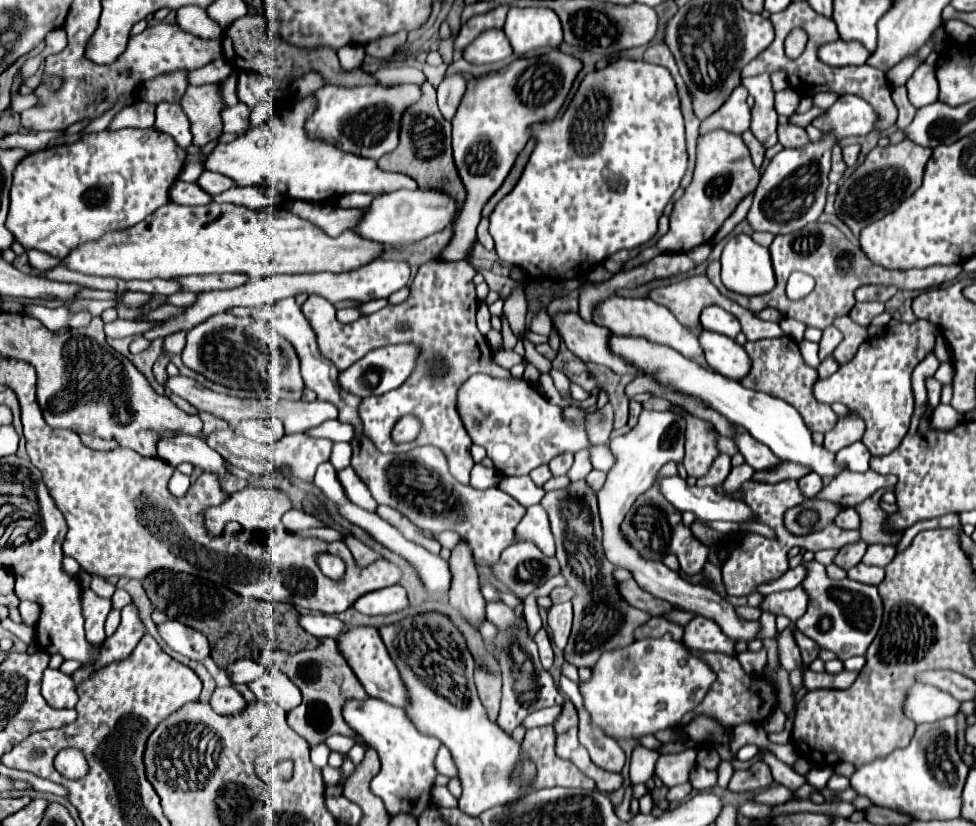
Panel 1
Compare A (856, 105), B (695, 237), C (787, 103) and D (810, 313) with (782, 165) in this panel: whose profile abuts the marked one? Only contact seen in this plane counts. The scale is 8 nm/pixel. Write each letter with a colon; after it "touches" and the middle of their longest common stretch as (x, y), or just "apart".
A: touches (831, 134)
B: touches (756, 185)
C: apart
D: touches (798, 229)

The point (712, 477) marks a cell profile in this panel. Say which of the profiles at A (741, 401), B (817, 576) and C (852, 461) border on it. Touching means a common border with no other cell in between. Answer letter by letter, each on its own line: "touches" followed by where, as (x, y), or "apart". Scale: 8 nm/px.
A: apart
B: apart
C: apart

